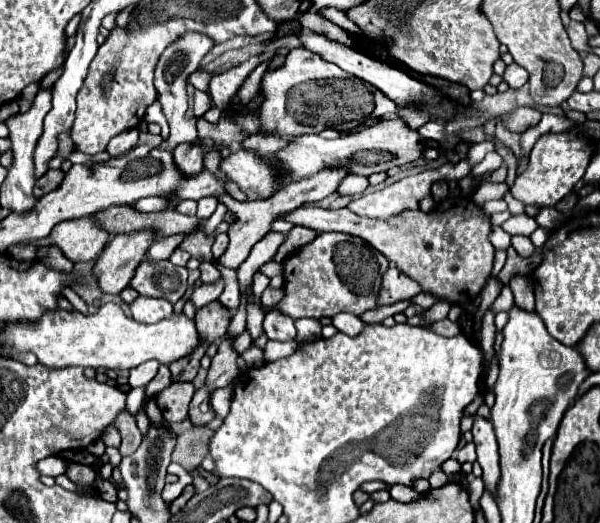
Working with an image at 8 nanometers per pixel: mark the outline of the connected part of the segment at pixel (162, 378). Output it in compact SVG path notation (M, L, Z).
M160 365L155 378L147 384L147 396L145 396L145 400L147 400L149 396L153 396L155 392L161 392L163 388L167 388L171 383L172 379L169 367Z

